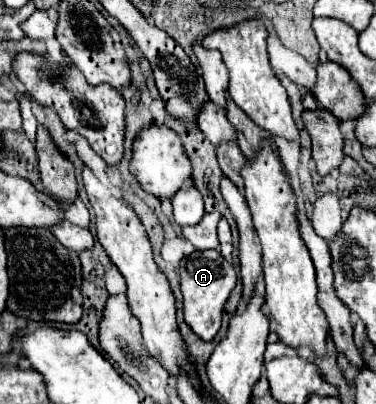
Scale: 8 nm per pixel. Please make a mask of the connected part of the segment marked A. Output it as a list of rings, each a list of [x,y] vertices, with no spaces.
[[[198,250],[180,262],[180,290],[184,296],[184,320],[196,336],[210,342],[222,322],[222,310],[236,286],[234,266],[224,260],[216,250]]]

